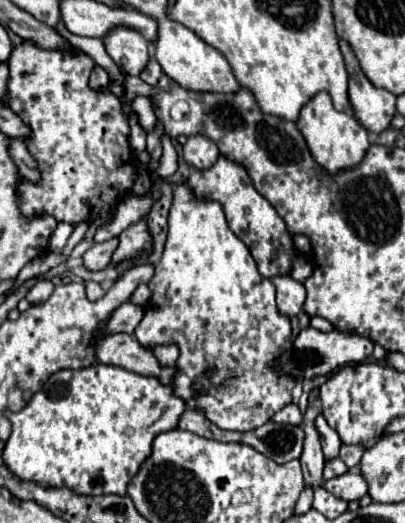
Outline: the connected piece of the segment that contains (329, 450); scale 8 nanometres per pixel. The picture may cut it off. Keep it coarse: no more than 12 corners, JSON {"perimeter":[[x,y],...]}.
{"perimeter":[[322,415],[314,421],[326,459],[338,457],[342,445]]}

